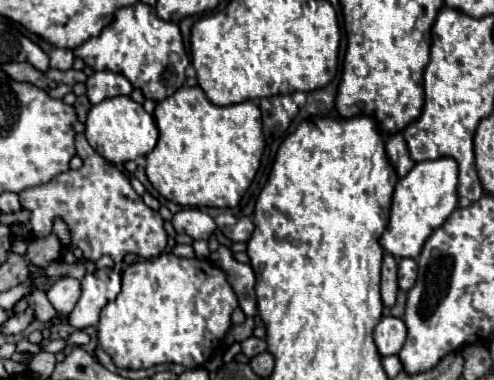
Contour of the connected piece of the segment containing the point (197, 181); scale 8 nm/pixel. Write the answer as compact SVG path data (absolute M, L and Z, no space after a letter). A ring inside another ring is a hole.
M182 86L172 96L156 104L154 118L160 130L160 138L156 148L146 156L146 176L152 186L164 198L180 206L234 208L240 202L242 194L248 190L250 182L254 180L264 152L260 108L250 100L230 106L214 106L200 86Z

